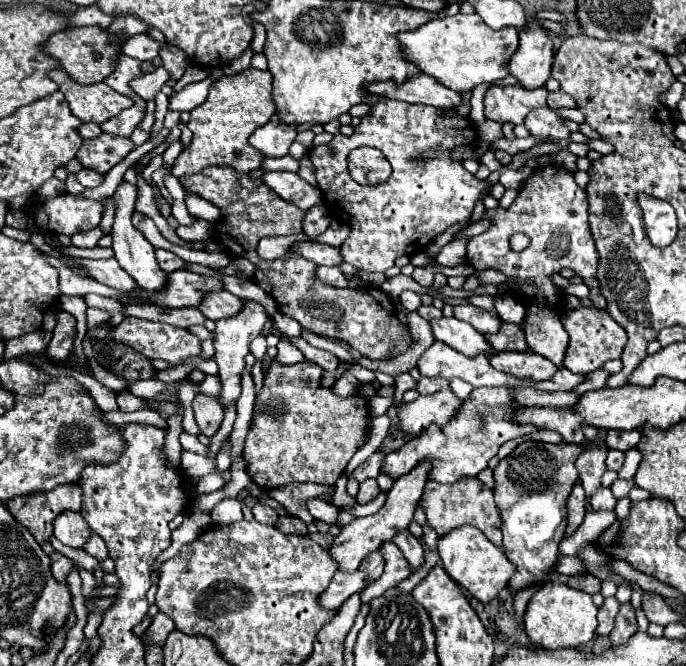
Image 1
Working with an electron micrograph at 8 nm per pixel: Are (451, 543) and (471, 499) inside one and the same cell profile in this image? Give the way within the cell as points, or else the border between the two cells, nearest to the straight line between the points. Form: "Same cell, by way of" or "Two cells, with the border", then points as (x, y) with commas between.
Two cells, with the border (439, 537), (446, 536), (446, 534), (449, 534), (456, 528), (470, 525), (481, 530), (486, 535), (486, 538), (495, 546), (503, 549)

